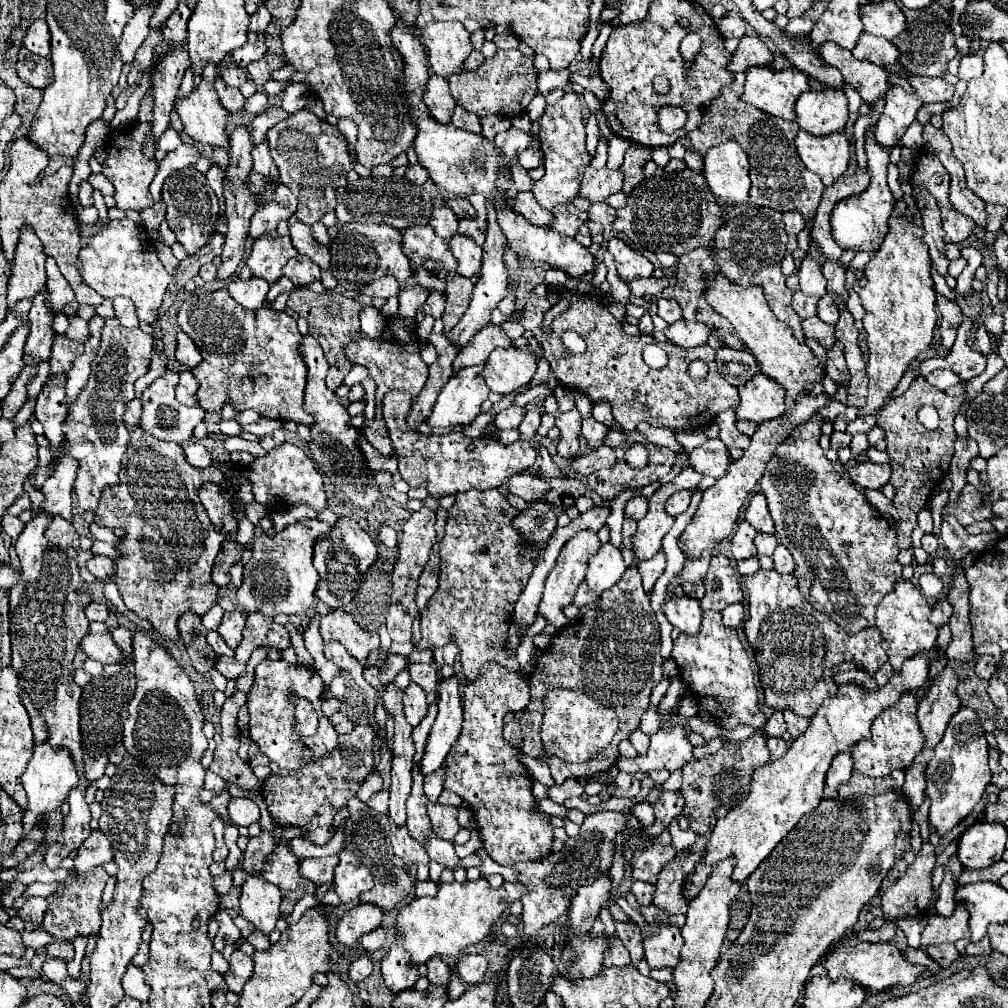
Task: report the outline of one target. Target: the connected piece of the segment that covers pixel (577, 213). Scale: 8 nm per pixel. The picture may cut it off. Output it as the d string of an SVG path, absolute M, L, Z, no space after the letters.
M568 207L568 209L554 209L554 225L552 229L562 233L562 235L568 235L568 237L574 237L578 227L588 223L588 213L586 211L580 211L580 209L574 209L574 207Z

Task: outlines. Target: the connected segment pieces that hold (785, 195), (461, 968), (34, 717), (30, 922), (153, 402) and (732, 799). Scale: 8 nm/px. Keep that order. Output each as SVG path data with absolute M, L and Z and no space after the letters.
M732 83L720 91L720 95L704 107L702 123L694 133L690 133L690 151L698 153L700 157L706 155L708 149L714 145L720 145L724 141L738 141L740 147L746 151L752 167L752 203L780 209L784 211L800 211L804 213L804 219L812 219L816 213L816 207L820 203L824 185L818 175L806 171L802 165L794 137L800 131L798 123L784 121L778 117L770 117L768 113L762 113L760 109L754 109L752 105L746 105L740 99L740 85Z
M466 953L466 955L462 955L462 957L458 959L458 963L456 963L456 973L458 973L458 977L460 977L466 985L478 985L478 983L482 983L482 979L484 979L486 967L488 967L488 961L486 961L482 955Z
M22 691L20 693L20 699L22 699L22 705L26 707L28 715L30 715L30 723L32 723L32 731L34 731L34 741L46 741L46 723L42 721L40 713L34 709L34 705L30 703L30 697Z
M42 897L26 899L26 903L18 909L18 915L24 919L26 929L36 929L42 925L42 917L46 913L46 907L48 907L48 903Z
M170 369L166 371L166 375L162 375L160 379L156 379L154 383L150 383L146 387L146 391L142 393L142 417L140 417L140 429L146 435L152 435L156 439L162 441L174 441L174 443L186 443L192 437L192 429L204 421L206 411L198 405L194 407L186 407L182 403L178 403L174 389L178 385L178 371Z
M756 731L754 735L750 735L748 739L738 741L738 743L724 743L722 749L716 751L714 755L688 761L682 767L680 793L683 794L685 801L688 801L685 802L683 816L688 817L689 828L696 835L708 833L710 815L716 811L716 807L722 803L742 803L748 797L754 769L760 765L766 765L766 763L770 763L770 751L766 745L766 735L762 731Z

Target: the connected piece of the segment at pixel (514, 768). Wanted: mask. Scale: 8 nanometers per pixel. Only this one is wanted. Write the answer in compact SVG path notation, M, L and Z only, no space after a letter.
M490 661L480 669L476 681L468 683L462 693L464 723L460 737L446 757L444 789L458 793L474 811L486 853L500 865L516 861L540 861L552 851L552 827L546 815L538 811L532 797L528 771L520 761L520 751L510 747L502 737L502 719L508 711L524 709L530 703L528 679Z

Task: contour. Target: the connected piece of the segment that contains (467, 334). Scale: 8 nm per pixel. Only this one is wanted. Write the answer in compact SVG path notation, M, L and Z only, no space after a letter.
M486 201L486 207L488 207L488 233L486 233L486 243L484 243L484 257L482 257L482 273L480 273L480 279L474 287L474 293L472 293L472 301L470 301L470 307L468 311L464 313L464 317L460 319L460 323L450 329L448 333L444 333L448 337L448 341L462 349L464 345L470 343L470 339L490 323L490 313L492 309L496 307L496 303L506 295L506 281L508 281L508 273L506 273L506 267L504 267L504 261L502 261L502 253L504 253L504 245L506 245L506 237L502 235L502 231L498 229L498 223L496 223L496 213L494 213L494 205L490 205L490 201Z

